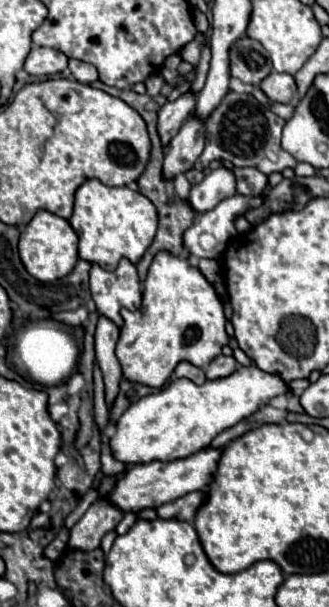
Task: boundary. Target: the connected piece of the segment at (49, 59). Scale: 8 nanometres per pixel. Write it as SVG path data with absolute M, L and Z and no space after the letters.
M33 47L25 59L25 71L29 75L53 75L67 67L67 57L51 47Z

